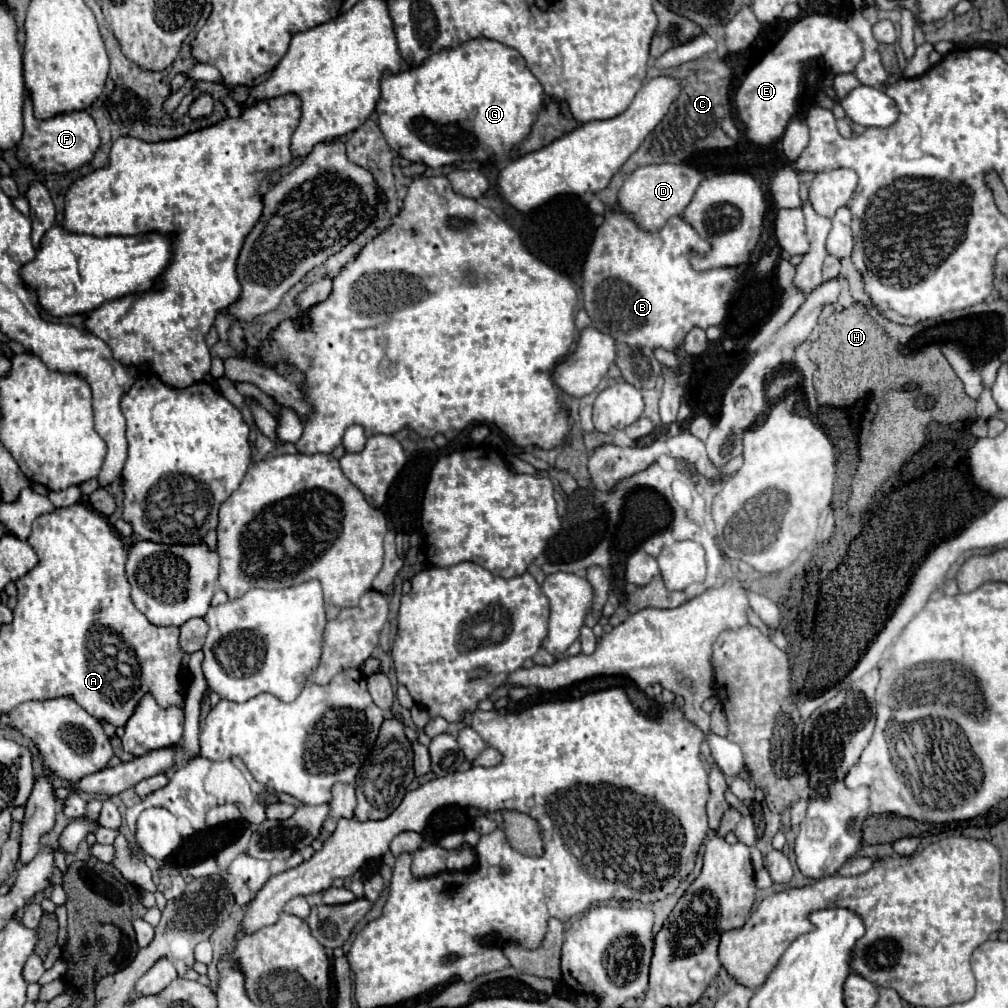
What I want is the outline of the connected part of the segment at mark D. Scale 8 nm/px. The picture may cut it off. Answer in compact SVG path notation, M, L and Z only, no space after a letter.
M650 164L634 170L628 180L624 182L618 202L620 210L634 216L634 220L644 228L646 232L660 230L666 220L674 214L682 214L686 206L690 204L698 184L706 180L706 174L688 166L688 164Z

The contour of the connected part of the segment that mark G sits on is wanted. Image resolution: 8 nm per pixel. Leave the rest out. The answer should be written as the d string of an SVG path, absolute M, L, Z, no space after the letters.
M478 38L478 40L468 40L466 44L462 44L458 48L450 48L450 50L442 50L438 54L432 54L418 68L410 68L410 70L400 72L400 74L388 74L386 72L382 78L382 98L376 106L376 112L378 112L378 122L382 128L382 134L394 152L398 152L400 156L404 156L410 162L420 162L420 164L426 164L430 168L442 168L442 166L450 166L452 162L472 162L472 160L484 162L484 160L490 160L490 156L496 162L508 160L508 156L512 154L512 146L516 146L522 138L528 136L528 132L530 132L530 128L538 116L538 108L542 104L544 104L544 90L542 90L540 82L532 76L532 72L526 68L524 58L510 46L504 46L504 44L494 42L494 40Z

